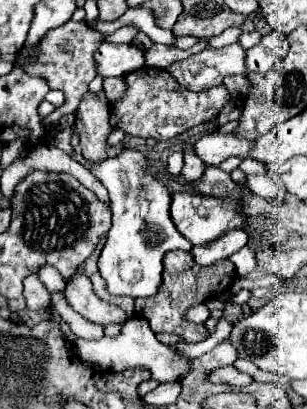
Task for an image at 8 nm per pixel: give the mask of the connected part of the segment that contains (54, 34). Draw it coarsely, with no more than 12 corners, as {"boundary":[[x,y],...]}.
{"boundary":[[84,21],[52,29],[24,67],[66,95],[48,129],[96,77],[102,35]]}

